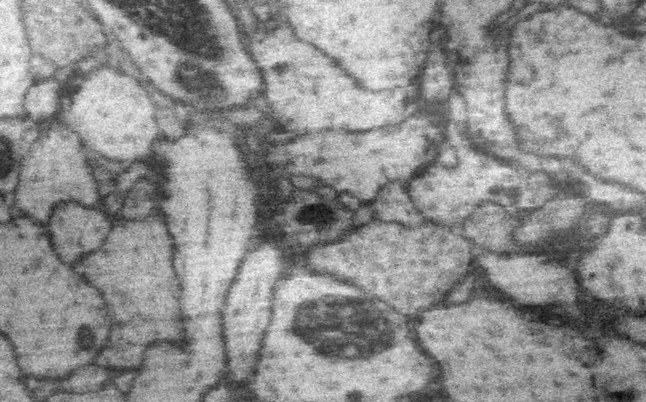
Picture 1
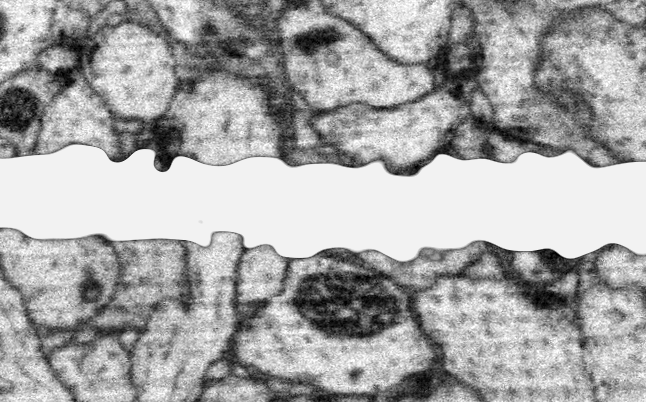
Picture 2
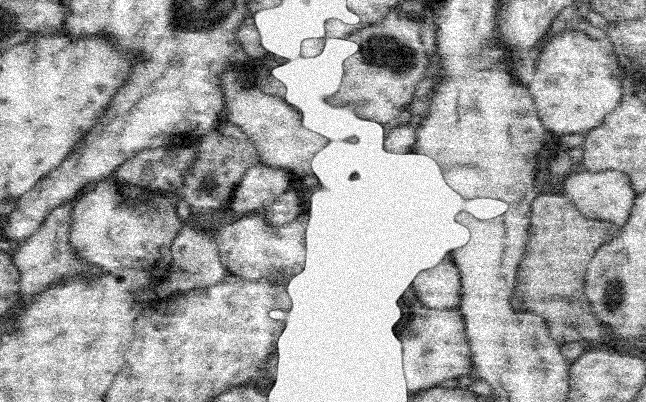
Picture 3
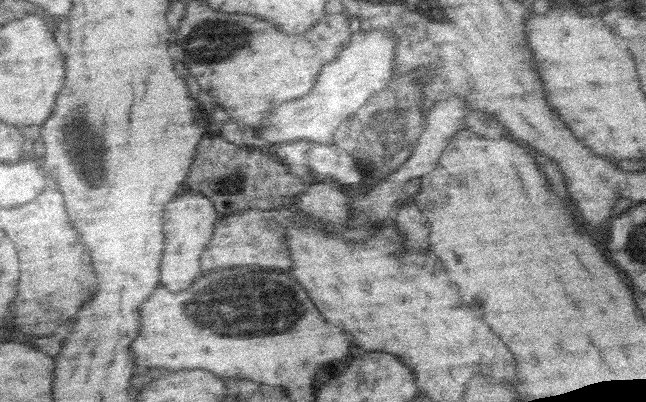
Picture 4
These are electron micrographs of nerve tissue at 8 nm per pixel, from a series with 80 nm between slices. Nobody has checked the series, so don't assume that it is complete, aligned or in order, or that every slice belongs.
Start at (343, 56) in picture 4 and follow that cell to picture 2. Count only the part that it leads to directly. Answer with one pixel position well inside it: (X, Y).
(388, 140)

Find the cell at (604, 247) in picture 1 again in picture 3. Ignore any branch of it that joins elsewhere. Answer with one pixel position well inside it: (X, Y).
(47, 257)

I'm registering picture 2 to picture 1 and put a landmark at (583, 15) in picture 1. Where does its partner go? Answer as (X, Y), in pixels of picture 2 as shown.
(609, 6)

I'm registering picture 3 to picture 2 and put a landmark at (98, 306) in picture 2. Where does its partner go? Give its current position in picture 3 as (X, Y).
(604, 324)

